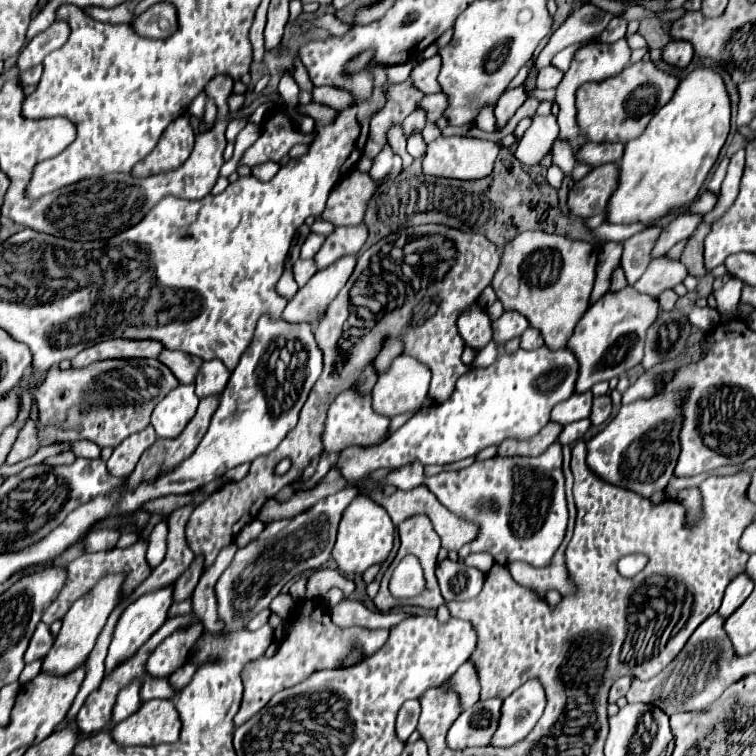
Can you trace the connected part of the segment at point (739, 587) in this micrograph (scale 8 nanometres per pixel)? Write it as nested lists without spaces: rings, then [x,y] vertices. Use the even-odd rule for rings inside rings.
[[[741,573],[741,575],[737,575],[735,579],[733,579],[733,583],[727,587],[727,591],[725,591],[725,597],[723,597],[723,603],[721,603],[721,607],[719,607],[719,615],[723,617],[723,619],[727,619],[727,615],[731,615],[733,611],[735,611],[735,607],[739,607],[745,599],[747,599],[747,595],[753,591],[753,581],[745,575],[745,573]]]

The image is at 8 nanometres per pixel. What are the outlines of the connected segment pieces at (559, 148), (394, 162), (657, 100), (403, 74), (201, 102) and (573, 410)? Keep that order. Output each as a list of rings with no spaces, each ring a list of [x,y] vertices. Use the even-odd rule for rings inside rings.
[[[555,139],[553,145],[551,145],[551,157],[553,157],[553,163],[559,165],[565,175],[569,175],[571,169],[575,167],[571,147],[567,147],[567,143],[559,143],[559,139]]]
[[[385,145],[383,151],[373,159],[371,167],[371,177],[375,179],[385,179],[385,177],[395,177],[401,171],[401,157],[393,153],[391,145]]]
[[[637,61],[629,63],[615,79],[603,79],[595,83],[585,83],[575,93],[575,107],[577,107],[577,123],[579,131],[583,131],[585,141],[619,141],[627,143],[637,139],[653,115],[673,97],[679,85],[677,77],[671,77],[659,71],[651,61]]]
[[[411,63],[389,65],[389,67],[387,67],[387,79],[389,79],[391,83],[401,83],[401,81],[405,81],[405,79],[409,77],[411,69],[413,69],[413,65],[411,65]]]
[[[202,92],[190,104],[187,109],[188,113],[198,118],[202,118],[204,115],[206,101],[207,95],[205,94],[205,92]]]
[[[591,391],[575,393],[575,395],[571,395],[571,399],[565,399],[551,411],[551,421],[567,425],[567,423],[585,419],[591,415],[591,403],[593,403]]]

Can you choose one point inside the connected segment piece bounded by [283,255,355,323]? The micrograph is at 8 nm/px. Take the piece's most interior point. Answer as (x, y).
(309, 304)

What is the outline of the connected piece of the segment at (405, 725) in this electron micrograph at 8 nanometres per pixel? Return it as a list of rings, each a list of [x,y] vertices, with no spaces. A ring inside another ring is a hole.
[[[417,699],[403,703],[403,707],[399,709],[399,715],[397,715],[397,735],[399,735],[399,739],[407,741],[409,735],[417,729],[419,711],[421,711],[421,707],[419,707]]]

